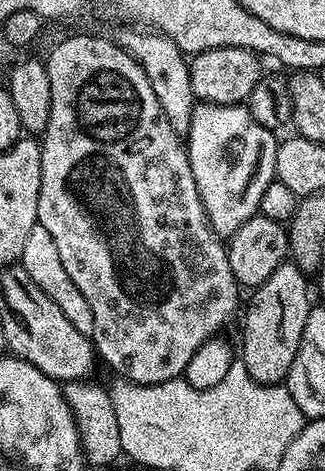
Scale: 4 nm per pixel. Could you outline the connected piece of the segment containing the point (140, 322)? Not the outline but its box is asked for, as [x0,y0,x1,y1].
[37,35,239,385]

